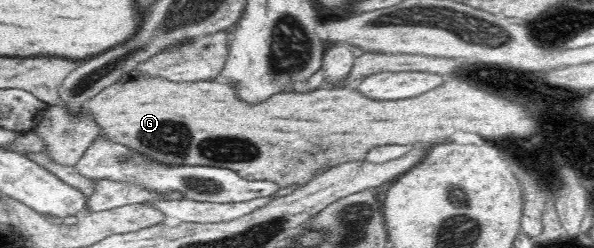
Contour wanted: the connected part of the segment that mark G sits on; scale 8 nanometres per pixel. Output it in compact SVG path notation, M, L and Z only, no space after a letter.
M131 70L129 73L120 76L120 79L105 87L101 93L98 93L97 97L90 99L86 103L86 110L92 114L92 118L98 124L100 128L100 134L106 138L106 140L118 144L122 144L127 148L134 150L154 160L154 162L160 162L160 164L166 164L166 166L208 166L215 168L224 168L236 172L240 177L246 178L250 181L273 181L278 184L278 187L288 187L288 185L302 186L307 181L310 181L322 167L334 167L346 161L358 161L358 159L365 159L368 151L372 147L380 147L380 145L414 145L416 143L429 143L434 145L442 141L448 141L450 137L456 133L456 131L468 131L468 133L478 133L483 138L488 140L495 140L508 137L530 137L536 133L538 129L538 123L534 119L534 115L530 113L530 109L522 103L516 103L512 99L504 99L500 95L496 95L494 92L488 92L487 90L478 89L476 85L468 81L462 81L458 78L456 81L444 81L442 85L438 86L438 89L432 89L420 97L410 97L410 99L394 99L394 100L376 100L374 98L368 98L364 94L360 93L360 90L348 89L345 87L321 87L312 93L278 93L274 95L270 101L262 103L260 105L247 105L244 101L241 101L234 91L234 88L230 86L230 83L216 83L216 82L175 82L162 78L154 78L146 74L140 74L138 70Z

